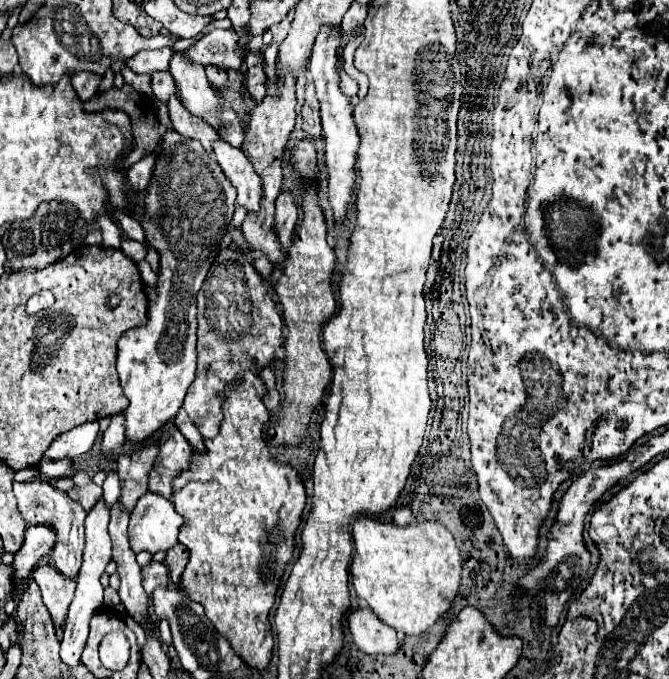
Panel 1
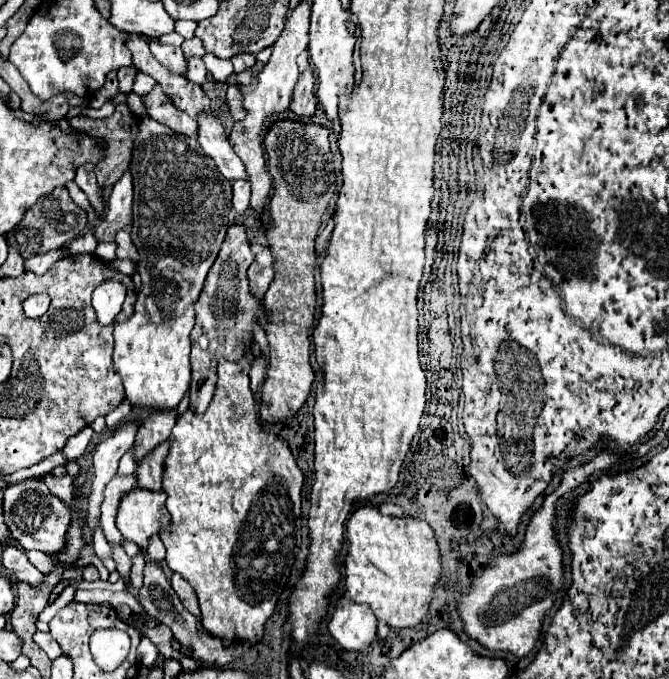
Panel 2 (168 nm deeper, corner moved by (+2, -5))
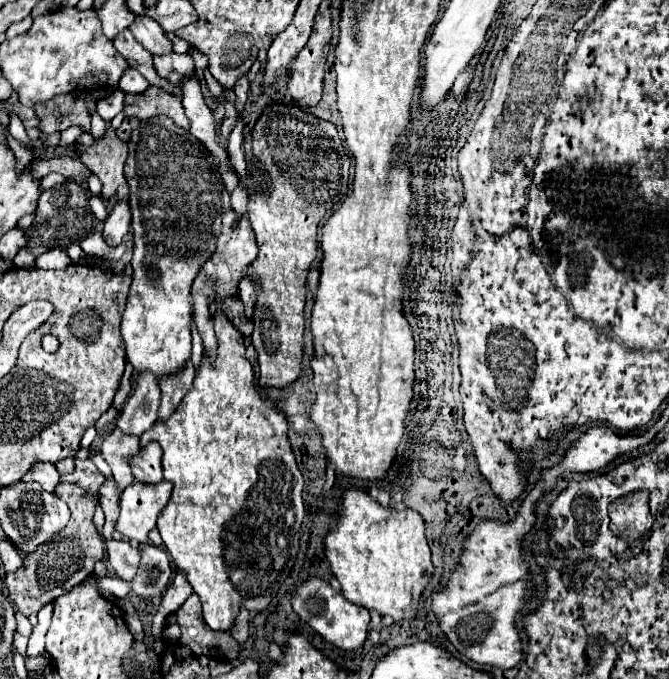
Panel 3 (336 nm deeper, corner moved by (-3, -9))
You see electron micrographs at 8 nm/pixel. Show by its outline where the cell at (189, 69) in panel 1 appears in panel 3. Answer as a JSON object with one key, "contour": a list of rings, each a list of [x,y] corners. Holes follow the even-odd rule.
{"contour":[[[138,16],[130,26],[134,38],[152,54],[168,54],[172,52],[172,42],[166,38],[164,30],[148,16]]]}

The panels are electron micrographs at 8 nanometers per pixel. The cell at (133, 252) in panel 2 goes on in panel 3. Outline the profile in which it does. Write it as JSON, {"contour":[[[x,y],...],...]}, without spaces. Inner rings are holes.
{"contour":[[[90,234],[86,236],[82,242],[80,242],[80,248],[86,256],[98,256],[98,258],[108,258],[108,260],[114,260],[118,258],[114,254],[114,248],[106,246],[106,242],[102,240],[102,234]]]}

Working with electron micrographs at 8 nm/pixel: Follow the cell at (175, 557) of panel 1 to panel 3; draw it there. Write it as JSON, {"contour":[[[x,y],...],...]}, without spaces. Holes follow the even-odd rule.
{"contour":[[[192,594],[176,612],[176,624],[182,630],[178,642],[190,646],[196,656],[234,660],[240,652],[240,644],[230,636],[230,632],[210,630],[202,618],[200,598],[196,594]]]}

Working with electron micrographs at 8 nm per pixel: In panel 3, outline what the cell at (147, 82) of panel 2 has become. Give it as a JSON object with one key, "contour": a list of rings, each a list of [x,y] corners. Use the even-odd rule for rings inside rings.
{"contour":[[[128,68],[118,82],[118,90],[122,90],[124,94],[138,94],[146,90],[146,86],[148,86],[146,78],[142,78],[142,74],[138,74],[134,68]]]}

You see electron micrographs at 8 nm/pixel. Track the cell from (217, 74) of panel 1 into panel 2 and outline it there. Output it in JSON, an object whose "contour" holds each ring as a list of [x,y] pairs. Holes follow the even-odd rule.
{"contour":[[[191,58],[191,60],[189,60],[187,78],[193,80],[195,84],[203,84],[203,82],[207,80],[207,68],[205,68],[205,64],[203,64],[201,58]]]}

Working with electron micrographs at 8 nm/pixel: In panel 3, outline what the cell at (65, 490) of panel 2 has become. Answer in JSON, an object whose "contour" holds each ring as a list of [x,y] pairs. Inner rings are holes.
{"contour":[[[36,462],[36,464],[32,464],[32,468],[28,470],[28,474],[46,492],[54,492],[54,486],[60,482],[60,474],[58,474],[56,466],[50,464],[50,462]]]}

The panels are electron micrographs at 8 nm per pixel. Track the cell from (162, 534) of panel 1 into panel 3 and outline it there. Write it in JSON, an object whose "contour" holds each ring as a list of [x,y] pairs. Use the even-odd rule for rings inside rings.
{"contour":[[[166,480],[158,484],[132,482],[120,494],[120,516],[116,520],[116,530],[138,544],[146,544],[148,532],[156,528],[156,518],[166,506],[170,492],[172,484]]]}

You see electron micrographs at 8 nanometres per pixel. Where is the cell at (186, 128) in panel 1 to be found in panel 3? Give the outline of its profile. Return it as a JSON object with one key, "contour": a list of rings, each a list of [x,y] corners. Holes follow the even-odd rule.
{"contour":[[[148,86],[142,94],[126,94],[124,96],[124,114],[126,118],[152,118],[154,114],[168,114],[178,122],[178,126],[190,126],[186,122],[186,114],[182,110],[180,98],[174,94],[168,94],[166,90],[158,86]]]}

